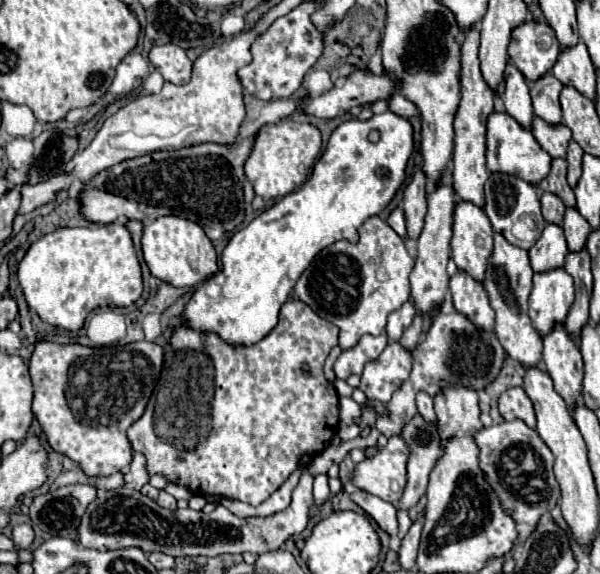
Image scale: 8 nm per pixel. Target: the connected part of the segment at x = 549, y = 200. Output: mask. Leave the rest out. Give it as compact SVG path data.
M549 192L541 194L541 200L539 202L541 202L541 210L543 210L545 222L561 226L563 224L563 214L565 214L563 202L555 194L549 194Z

